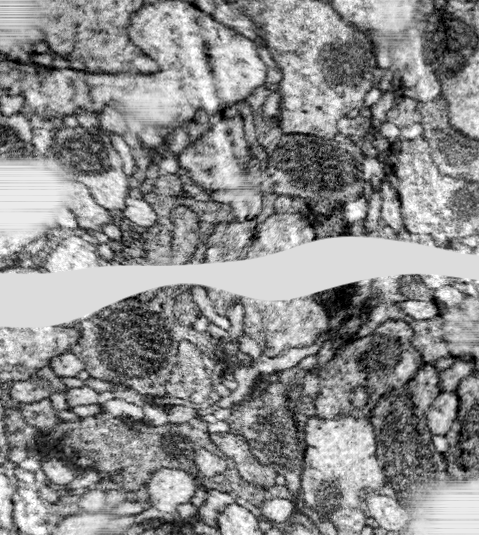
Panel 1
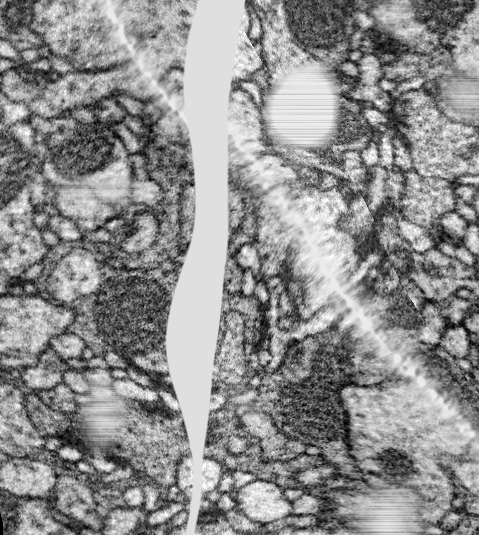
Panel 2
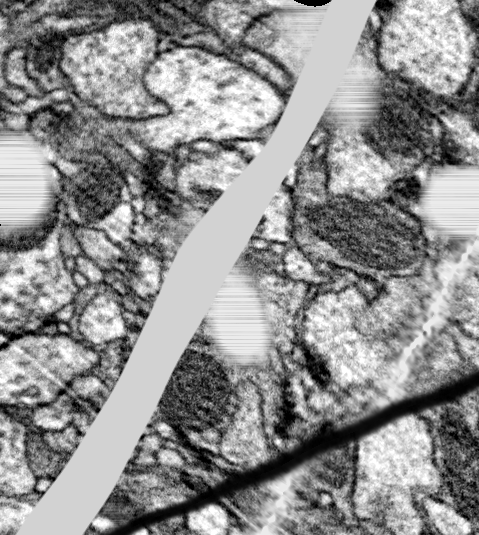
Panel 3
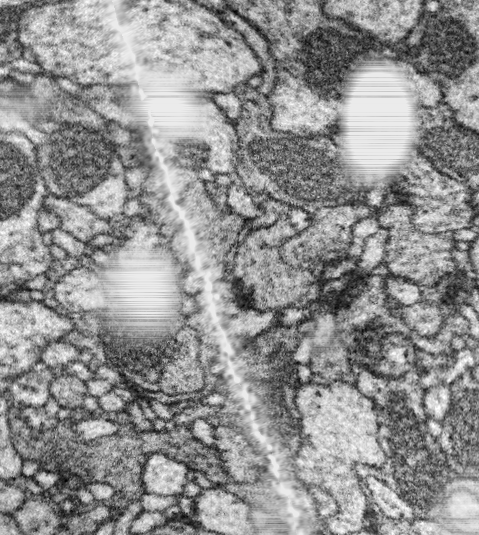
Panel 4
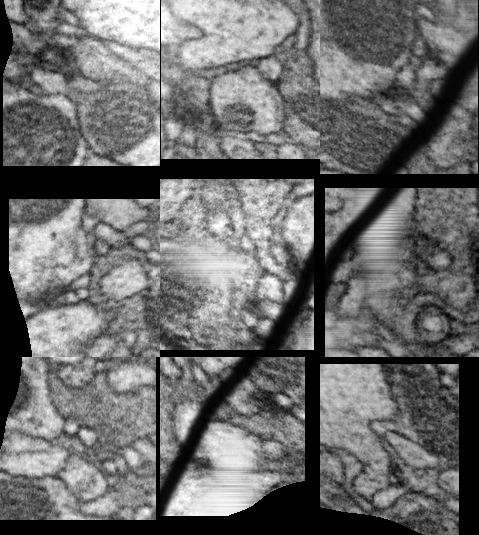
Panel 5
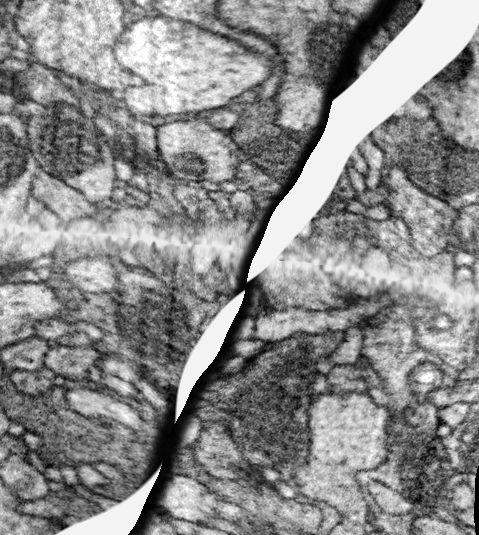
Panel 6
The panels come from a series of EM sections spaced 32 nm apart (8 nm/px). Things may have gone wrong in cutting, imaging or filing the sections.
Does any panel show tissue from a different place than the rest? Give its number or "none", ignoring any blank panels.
none

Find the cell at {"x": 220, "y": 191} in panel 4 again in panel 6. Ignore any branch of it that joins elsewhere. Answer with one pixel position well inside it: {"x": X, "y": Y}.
{"x": 223, "y": 201}

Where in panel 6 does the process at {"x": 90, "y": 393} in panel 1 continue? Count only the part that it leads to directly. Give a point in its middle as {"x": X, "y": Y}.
{"x": 121, "y": 368}

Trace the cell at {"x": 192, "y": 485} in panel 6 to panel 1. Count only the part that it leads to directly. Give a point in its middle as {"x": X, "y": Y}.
{"x": 239, "y": 528}

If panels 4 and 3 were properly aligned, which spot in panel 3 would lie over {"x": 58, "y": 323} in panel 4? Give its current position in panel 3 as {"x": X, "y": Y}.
{"x": 83, "y": 356}

